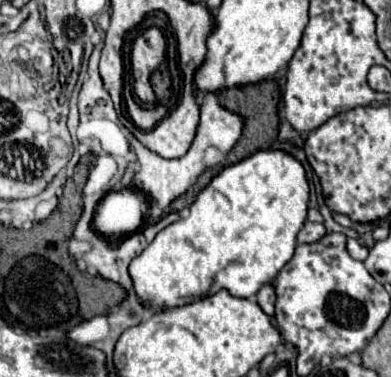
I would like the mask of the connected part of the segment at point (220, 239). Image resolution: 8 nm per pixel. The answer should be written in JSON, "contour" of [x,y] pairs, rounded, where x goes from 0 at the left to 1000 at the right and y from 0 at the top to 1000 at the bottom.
{"contour":[[[662,398],[637,419],[581,440],[555,462],[504,531],[488,541],[488,568],[417,605],[396,637],[330,700],[340,759],[366,806],[402,806],[407,817],[468,812],[478,796],[535,785],[581,764],[606,790],[642,790],[662,764],[693,748],[714,716],[744,690],[760,621],[775,605],[790,552],[790,483],[775,435],[729,398]]]}

